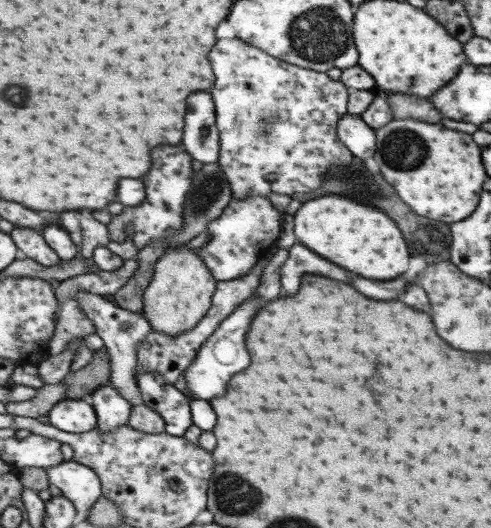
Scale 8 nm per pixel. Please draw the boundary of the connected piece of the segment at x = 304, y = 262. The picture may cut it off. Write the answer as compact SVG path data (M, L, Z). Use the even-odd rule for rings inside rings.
M297 243L297 245L293 245L289 261L283 267L283 291L289 295L295 295L301 287L303 273L321 273L323 277L331 277L331 279L337 279L343 283L351 283L351 279L353 279L353 275L347 269L323 259L315 251Z

